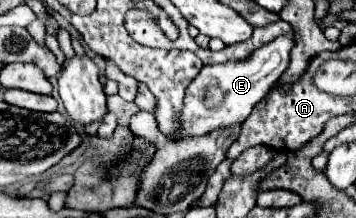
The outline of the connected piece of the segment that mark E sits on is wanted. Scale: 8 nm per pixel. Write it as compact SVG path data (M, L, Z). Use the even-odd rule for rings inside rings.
M294 32L278 36L270 44L258 48L248 60L226 62L216 66L204 66L200 74L186 88L182 110L182 136L204 136L218 128L240 126L252 112L254 104L278 82L290 62L290 50L294 46Z

